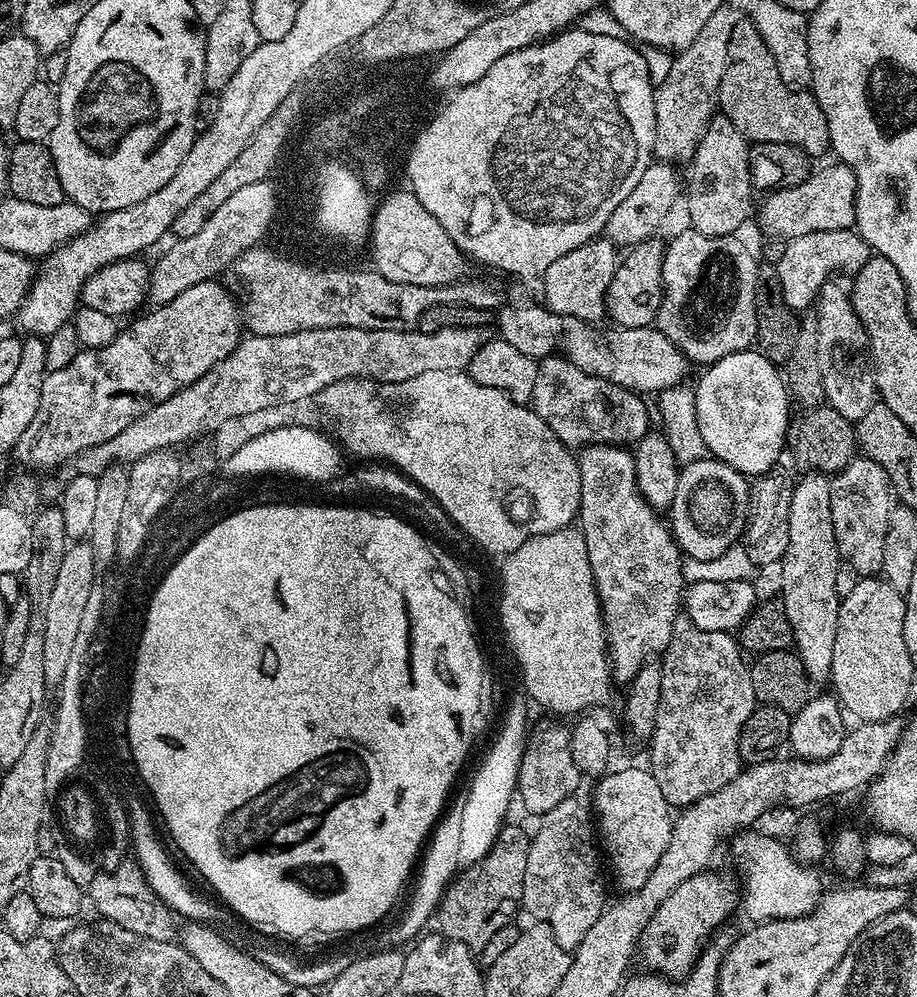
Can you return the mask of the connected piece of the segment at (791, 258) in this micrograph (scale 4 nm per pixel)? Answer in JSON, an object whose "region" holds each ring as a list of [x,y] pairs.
{"region":[[[853,229],[814,231],[813,234],[799,235],[787,241],[782,255],[775,263],[784,304],[793,310],[811,307],[827,280],[845,270],[852,274],[858,272],[871,255],[869,245]]]}

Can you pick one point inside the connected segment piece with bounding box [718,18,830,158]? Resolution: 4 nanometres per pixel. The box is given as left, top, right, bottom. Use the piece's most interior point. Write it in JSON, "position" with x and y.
{"position":[752,94]}

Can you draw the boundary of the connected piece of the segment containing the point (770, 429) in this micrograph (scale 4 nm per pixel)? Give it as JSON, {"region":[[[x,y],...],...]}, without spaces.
{"region":[[[759,350],[735,352],[718,362],[707,365],[700,376],[696,390],[696,417],[698,430],[702,430],[702,442],[706,442],[708,452],[713,457],[744,473],[749,478],[763,476],[777,467],[776,459],[780,451],[785,451],[790,427],[788,404],[790,393],[786,387],[781,369]]]}

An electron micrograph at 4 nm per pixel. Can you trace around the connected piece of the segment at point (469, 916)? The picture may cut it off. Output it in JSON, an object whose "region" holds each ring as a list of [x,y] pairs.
{"region":[[[505,823],[489,852],[472,865],[465,867],[444,891],[435,911],[435,923],[440,923],[439,935],[457,940],[473,950],[490,942],[490,937],[513,919],[522,904],[522,886],[526,874],[526,854],[529,833],[516,824]]]}

